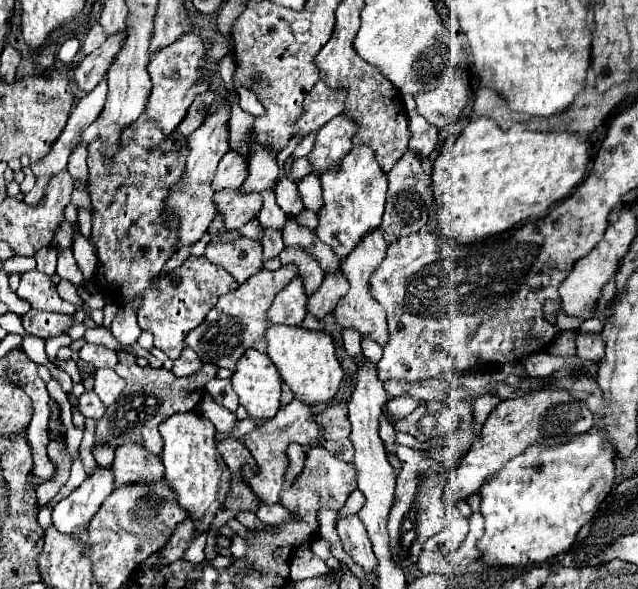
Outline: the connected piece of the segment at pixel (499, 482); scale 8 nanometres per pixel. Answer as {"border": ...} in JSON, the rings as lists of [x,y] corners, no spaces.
{"border":[[[591,429],[589,433],[577,435],[571,441],[549,447],[543,443],[531,445],[523,455],[511,459],[501,473],[489,483],[485,483],[479,491],[481,495],[481,513],[485,517],[485,533],[477,541],[481,551],[481,561],[485,567],[525,567],[533,563],[543,563],[551,557],[567,553],[575,543],[577,531],[593,519],[601,501],[609,495],[615,479],[615,463],[613,451],[601,449],[603,433]]]}

